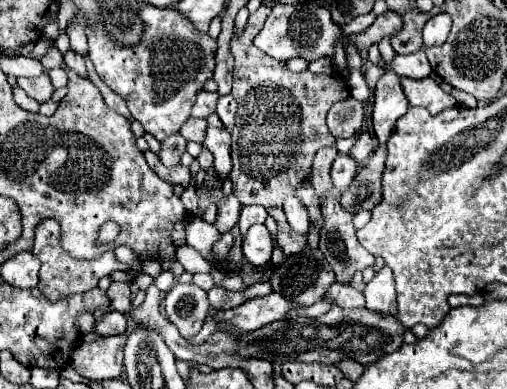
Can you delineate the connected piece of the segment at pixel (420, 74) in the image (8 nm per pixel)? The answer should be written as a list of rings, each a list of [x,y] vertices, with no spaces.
[[[418,50],[414,54],[396,54],[396,58],[390,62],[390,68],[398,76],[406,76],[406,78],[424,78],[430,76],[432,72],[424,50]]]

